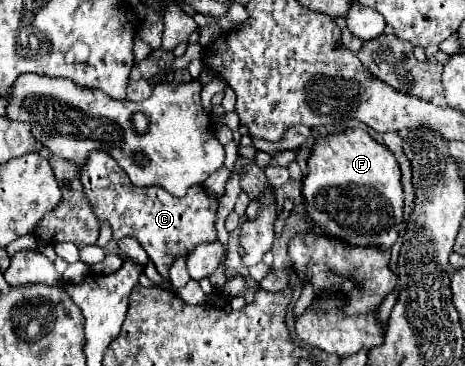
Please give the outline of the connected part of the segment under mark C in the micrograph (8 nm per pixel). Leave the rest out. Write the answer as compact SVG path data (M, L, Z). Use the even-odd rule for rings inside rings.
M93 151L85 165L81 165L81 185L83 193L101 223L109 223L113 229L113 239L121 241L123 237L135 237L149 259L155 263L157 271L167 277L167 269L177 255L191 253L203 241L215 241L215 211L217 199L209 197L201 185L191 187L185 197L175 197L161 187L137 187L129 183L129 177L117 161L105 151Z

